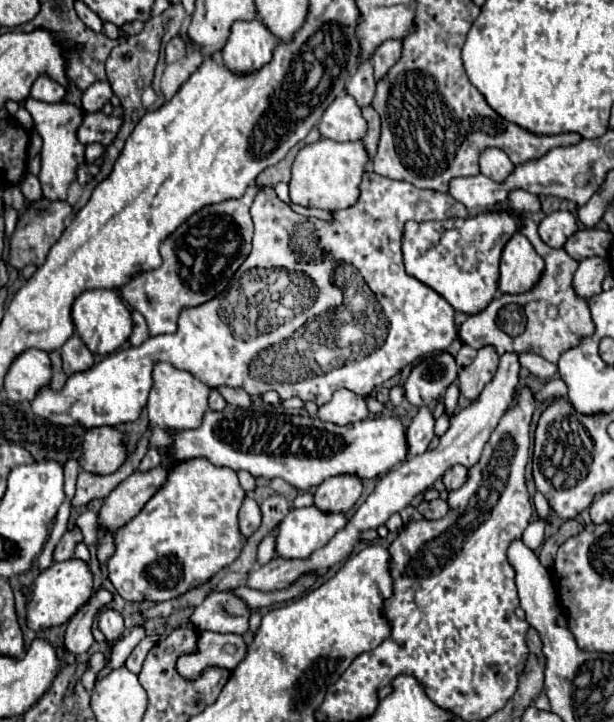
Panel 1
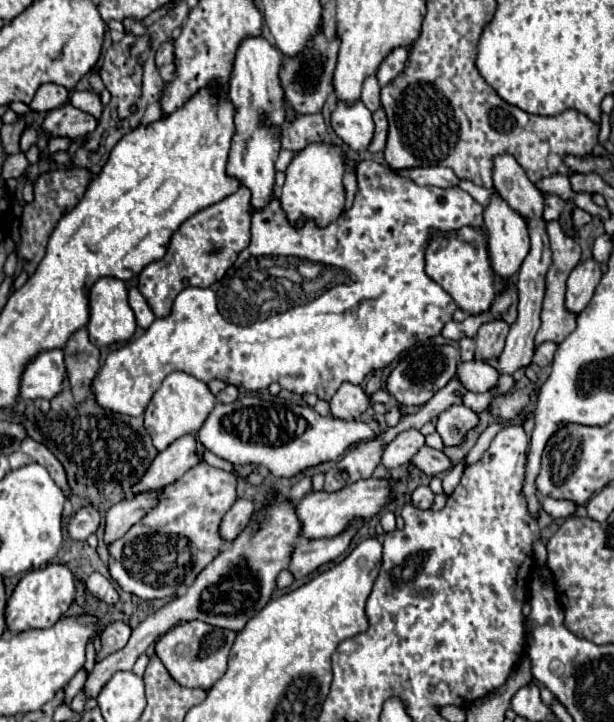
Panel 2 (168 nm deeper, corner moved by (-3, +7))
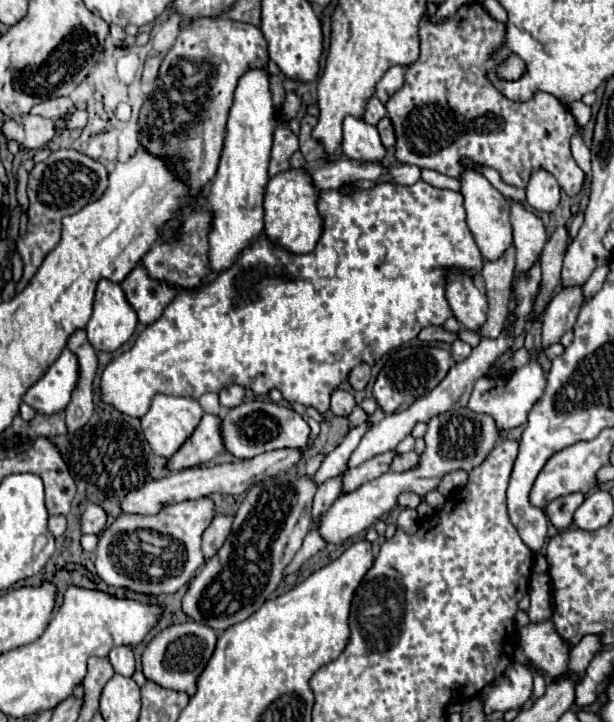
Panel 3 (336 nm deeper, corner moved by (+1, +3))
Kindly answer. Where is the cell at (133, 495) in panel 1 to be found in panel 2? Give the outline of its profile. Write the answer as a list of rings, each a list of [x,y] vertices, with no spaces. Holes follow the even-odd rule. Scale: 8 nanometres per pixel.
[[[184,434],[156,456],[152,468],[148,468],[148,472],[144,474],[144,480],[140,480],[136,488],[132,488],[132,494],[164,488],[176,482],[180,476],[184,476],[192,466],[200,462],[202,448],[204,446],[200,444],[196,434]]]

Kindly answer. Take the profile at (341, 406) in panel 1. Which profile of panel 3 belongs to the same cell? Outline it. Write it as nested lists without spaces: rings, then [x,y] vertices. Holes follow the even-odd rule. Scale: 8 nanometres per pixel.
[[[334,390],[332,404],[330,404],[332,414],[336,414],[336,416],[350,416],[354,406],[356,406],[356,400],[354,400],[354,396],[350,392],[346,392],[346,390]]]

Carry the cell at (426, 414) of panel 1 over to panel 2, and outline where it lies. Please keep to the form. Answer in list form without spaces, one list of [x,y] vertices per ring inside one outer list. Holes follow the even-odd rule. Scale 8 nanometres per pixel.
[[[408,430],[402,432],[396,440],[392,440],[392,444],[388,444],[388,448],[384,450],[384,456],[380,460],[380,464],[384,468],[398,468],[402,464],[408,464],[410,458],[424,446],[424,436],[418,430]]]

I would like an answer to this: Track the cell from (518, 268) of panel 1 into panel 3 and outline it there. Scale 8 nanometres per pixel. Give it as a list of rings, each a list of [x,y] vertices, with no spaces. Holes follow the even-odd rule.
[[[466,170],[460,178],[462,182],[462,196],[464,196],[464,208],[466,208],[466,222],[468,228],[474,234],[474,240],[486,260],[500,260],[504,252],[514,244],[512,240],[512,226],[510,226],[510,206],[508,200],[480,174],[474,170]]]

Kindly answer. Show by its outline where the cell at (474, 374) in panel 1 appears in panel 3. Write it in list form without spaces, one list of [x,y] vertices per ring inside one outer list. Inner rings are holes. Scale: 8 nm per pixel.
[[[514,248],[506,250],[506,254],[496,262],[486,262],[482,268],[482,278],[486,284],[488,296],[488,320],[480,326],[482,338],[496,338],[500,336],[506,318],[508,318],[508,302],[512,292],[514,280]]]

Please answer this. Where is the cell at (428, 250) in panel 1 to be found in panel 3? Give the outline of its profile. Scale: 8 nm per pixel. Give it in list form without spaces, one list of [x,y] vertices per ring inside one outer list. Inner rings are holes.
[[[460,270],[460,278],[452,272],[446,272],[446,300],[458,322],[464,324],[464,328],[476,332],[486,322],[486,294],[476,288],[468,272]]]

